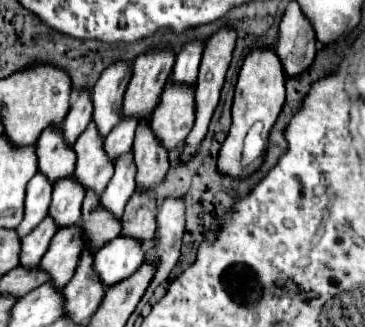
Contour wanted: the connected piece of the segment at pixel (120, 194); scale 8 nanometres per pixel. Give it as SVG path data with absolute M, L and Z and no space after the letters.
M132 152L122 156L122 160L116 162L116 172L106 188L106 196L102 196L100 204L114 216L122 218L124 206L134 194L134 160Z

